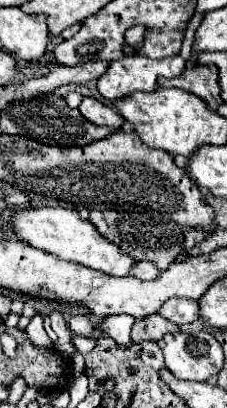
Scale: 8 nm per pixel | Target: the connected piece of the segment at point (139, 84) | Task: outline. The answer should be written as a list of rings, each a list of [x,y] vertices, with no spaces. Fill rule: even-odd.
[[[181,54],[163,60],[151,60],[145,56],[125,56],[109,64],[109,70],[97,80],[97,90],[107,100],[117,100],[129,96],[131,92],[153,92],[157,88],[157,78],[177,78],[187,68]]]

